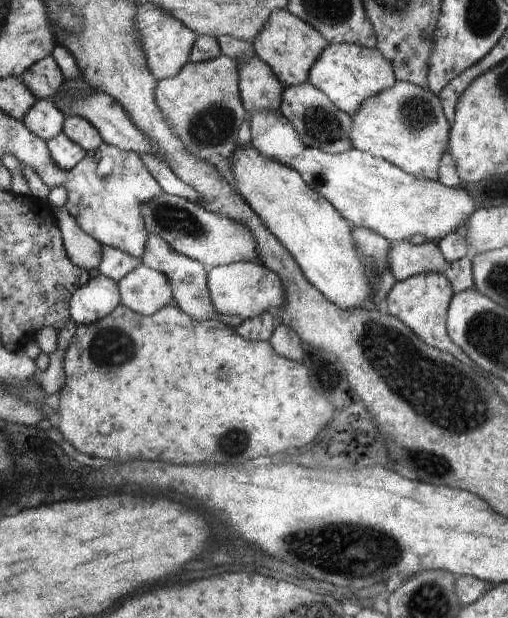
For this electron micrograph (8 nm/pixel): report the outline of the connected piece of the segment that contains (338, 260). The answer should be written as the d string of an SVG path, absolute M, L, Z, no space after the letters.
M251 144L235 147L230 158L233 158L231 172L237 184L236 190L271 234L287 247L306 278L343 310L375 307L363 258L359 258L355 238L351 236L353 226L338 210L309 186L302 175L275 160L263 158Z

